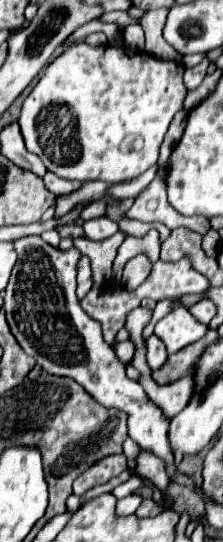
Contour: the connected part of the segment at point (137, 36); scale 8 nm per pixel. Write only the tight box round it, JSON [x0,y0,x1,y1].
[123,25,145,51]

